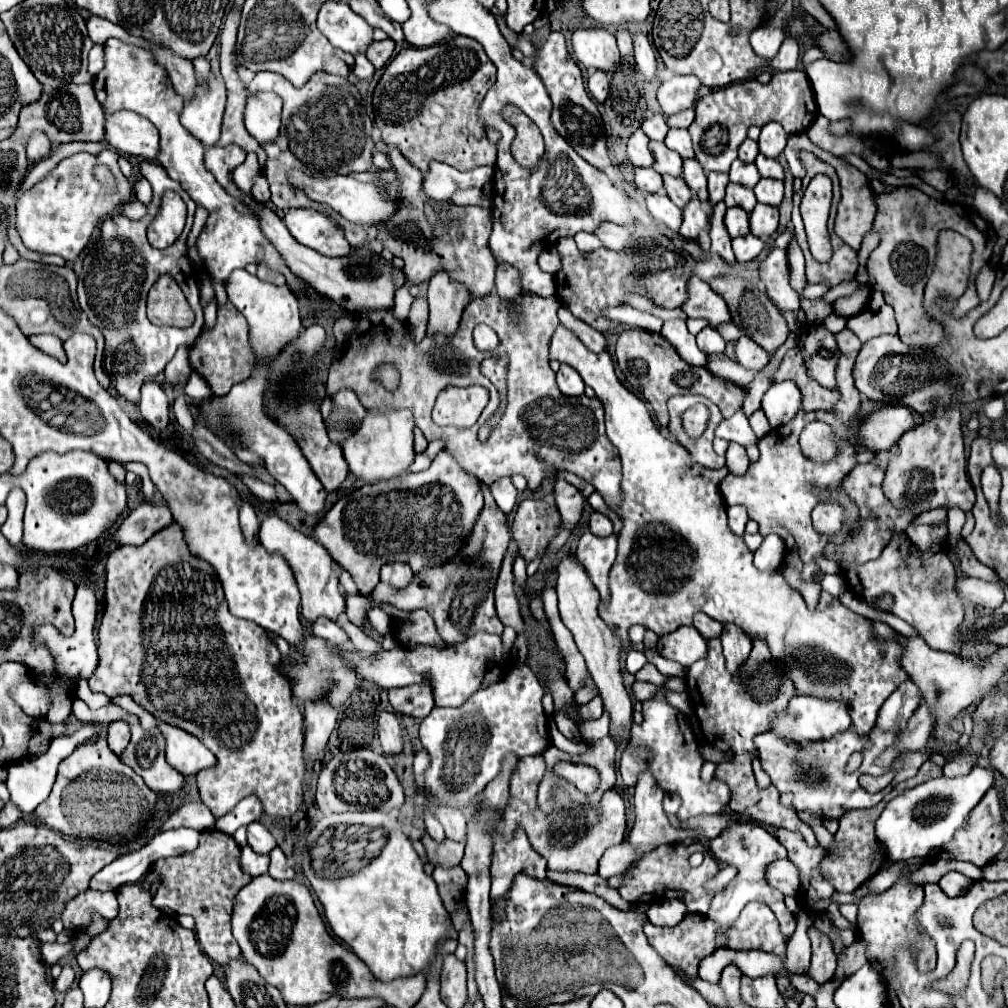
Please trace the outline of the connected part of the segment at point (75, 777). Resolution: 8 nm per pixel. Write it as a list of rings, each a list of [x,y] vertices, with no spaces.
[[[103,731],[97,741],[79,745],[59,763],[55,787],[49,799],[35,809],[35,817],[61,835],[105,841],[111,837],[131,839],[145,829],[145,823],[151,819],[151,815],[145,813],[155,809],[155,801],[157,795],[149,791],[149,787],[141,783],[141,777],[125,767],[125,763],[121,763],[121,759],[109,749],[107,733]]]

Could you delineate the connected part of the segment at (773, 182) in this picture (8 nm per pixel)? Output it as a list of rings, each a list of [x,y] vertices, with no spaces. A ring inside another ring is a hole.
[[[761,179],[755,185],[753,191],[757,195],[757,201],[777,207],[781,203],[781,199],[783,199],[783,181],[777,181],[777,179]]]

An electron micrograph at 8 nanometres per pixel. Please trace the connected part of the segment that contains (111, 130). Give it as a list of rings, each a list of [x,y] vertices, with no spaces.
[[[117,111],[113,115],[107,115],[105,127],[107,127],[105,141],[119,153],[135,155],[151,163],[157,161],[159,131],[149,119],[133,111]]]

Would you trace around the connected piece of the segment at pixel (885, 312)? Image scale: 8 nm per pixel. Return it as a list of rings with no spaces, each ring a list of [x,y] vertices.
[[[879,291],[871,293],[869,299],[871,301],[863,307],[861,313],[847,319],[847,329],[853,331],[861,343],[867,343],[869,339],[879,337],[879,335],[897,333],[897,321],[895,321],[893,307],[881,301],[883,295]]]

